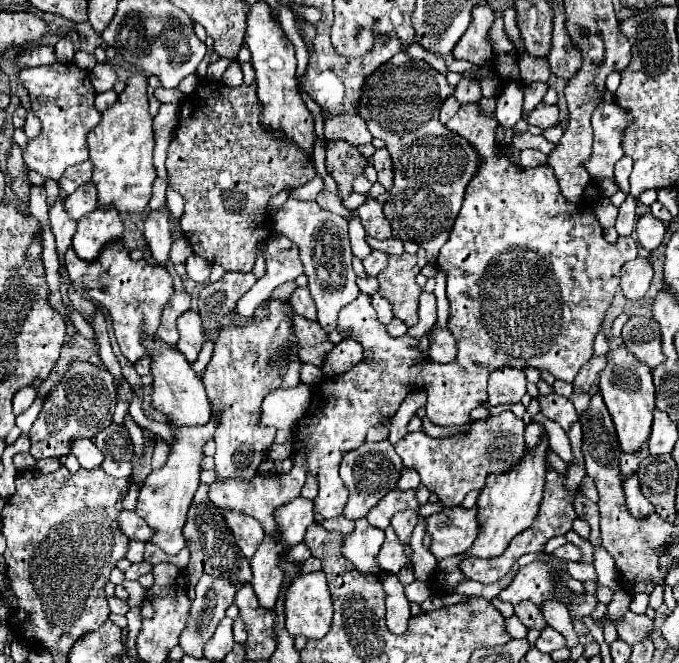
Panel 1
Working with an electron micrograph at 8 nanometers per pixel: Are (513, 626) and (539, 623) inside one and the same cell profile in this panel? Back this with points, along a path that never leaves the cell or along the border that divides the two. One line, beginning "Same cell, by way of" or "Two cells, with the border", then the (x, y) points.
Two cells, with the border (514, 614), (517, 615), (517, 617), (523, 622), (523, 625), (525, 625), (525, 627), (527, 627), (528, 630)

